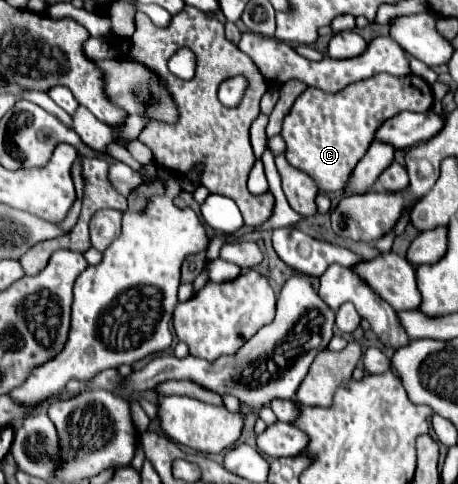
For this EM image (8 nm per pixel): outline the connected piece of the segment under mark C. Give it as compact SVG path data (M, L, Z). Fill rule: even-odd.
M375 74L361 82L353 82L337 94L307 88L283 118L281 136L287 144L285 158L291 166L307 172L319 186L319 192L335 192L347 186L347 176L357 160L373 142L375 130L399 112L427 112L433 106L431 86L415 76L395 78Z

